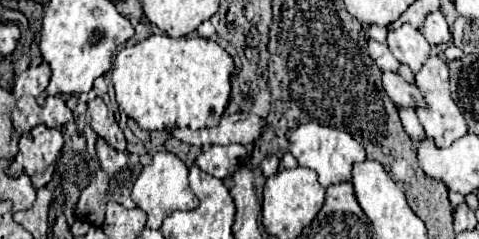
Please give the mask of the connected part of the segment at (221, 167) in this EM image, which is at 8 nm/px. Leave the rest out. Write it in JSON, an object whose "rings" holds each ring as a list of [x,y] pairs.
{"rings":[[[211,145],[207,151],[201,151],[195,159],[195,165],[217,177],[217,179],[227,179],[229,173],[237,169],[237,159],[247,155],[247,149],[243,145]]]}

